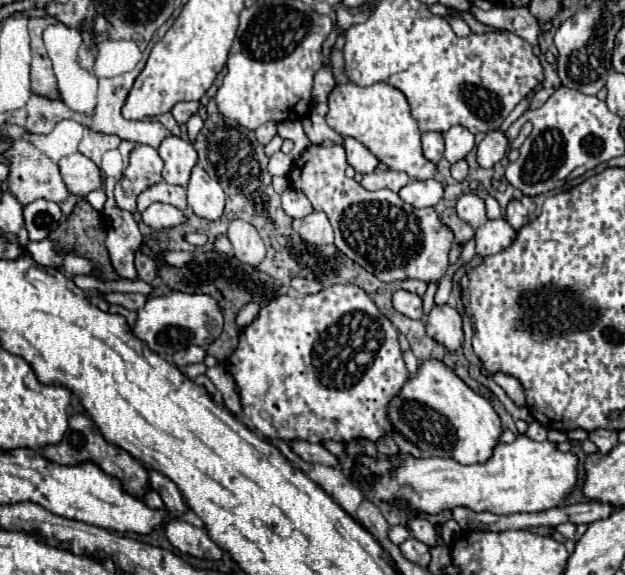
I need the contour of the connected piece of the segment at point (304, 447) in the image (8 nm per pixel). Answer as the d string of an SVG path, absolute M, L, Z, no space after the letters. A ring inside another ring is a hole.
M298 439L290 441L288 445L306 463L322 463L322 465L332 465L332 467L338 463L336 457L332 453L328 453L322 445L314 445L308 441L298 441Z

